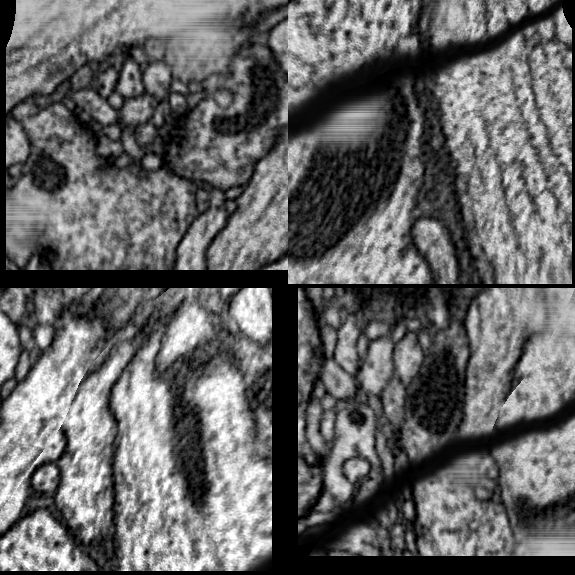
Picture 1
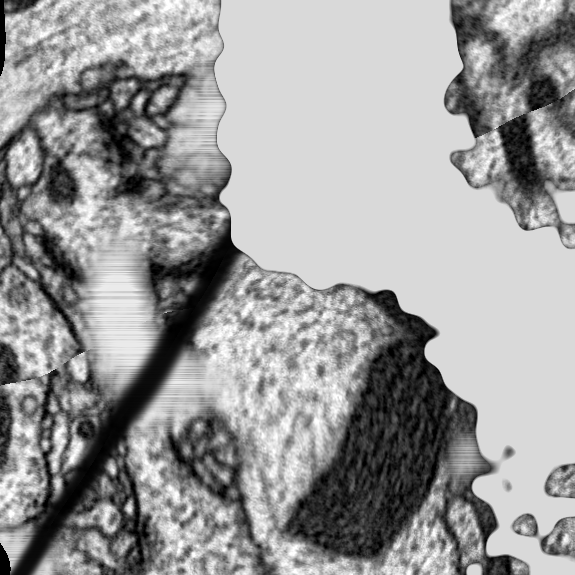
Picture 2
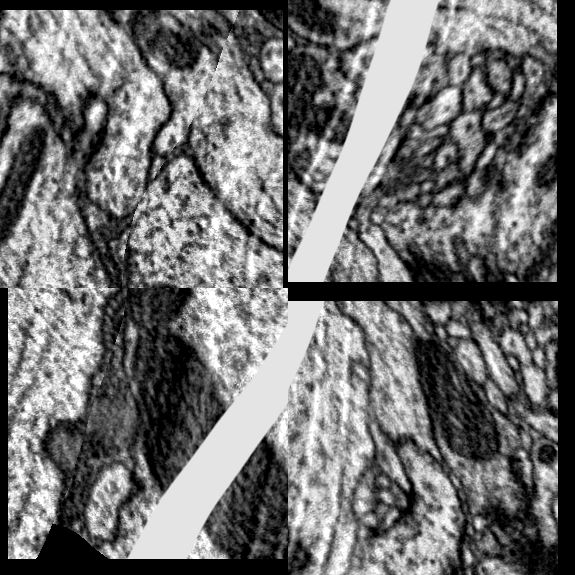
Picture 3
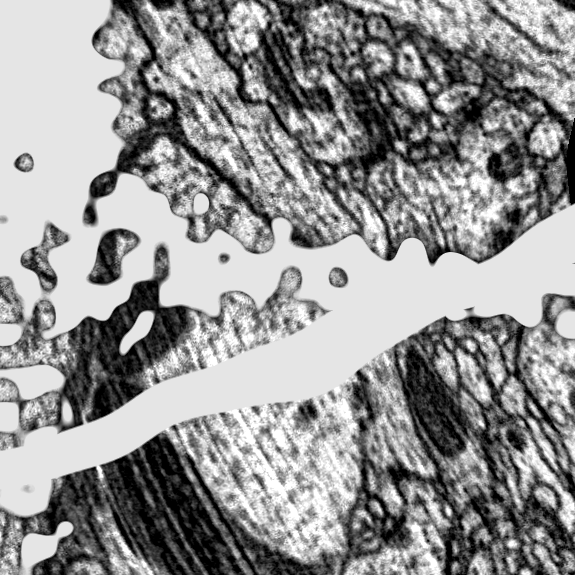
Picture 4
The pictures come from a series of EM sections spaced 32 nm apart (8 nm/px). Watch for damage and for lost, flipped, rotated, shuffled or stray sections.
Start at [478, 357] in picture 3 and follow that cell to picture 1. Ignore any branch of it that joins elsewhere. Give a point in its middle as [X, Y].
[407, 358]

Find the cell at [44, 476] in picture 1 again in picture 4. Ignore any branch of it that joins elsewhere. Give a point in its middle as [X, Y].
[160, 108]

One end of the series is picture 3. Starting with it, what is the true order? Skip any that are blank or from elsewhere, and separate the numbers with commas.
3, 2, 4, 1

